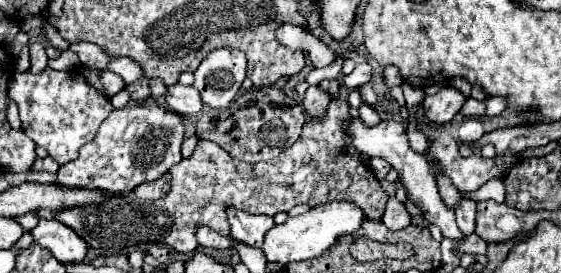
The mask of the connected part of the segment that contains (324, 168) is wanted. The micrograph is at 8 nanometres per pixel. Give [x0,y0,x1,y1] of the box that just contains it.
[56,99,388,255]

